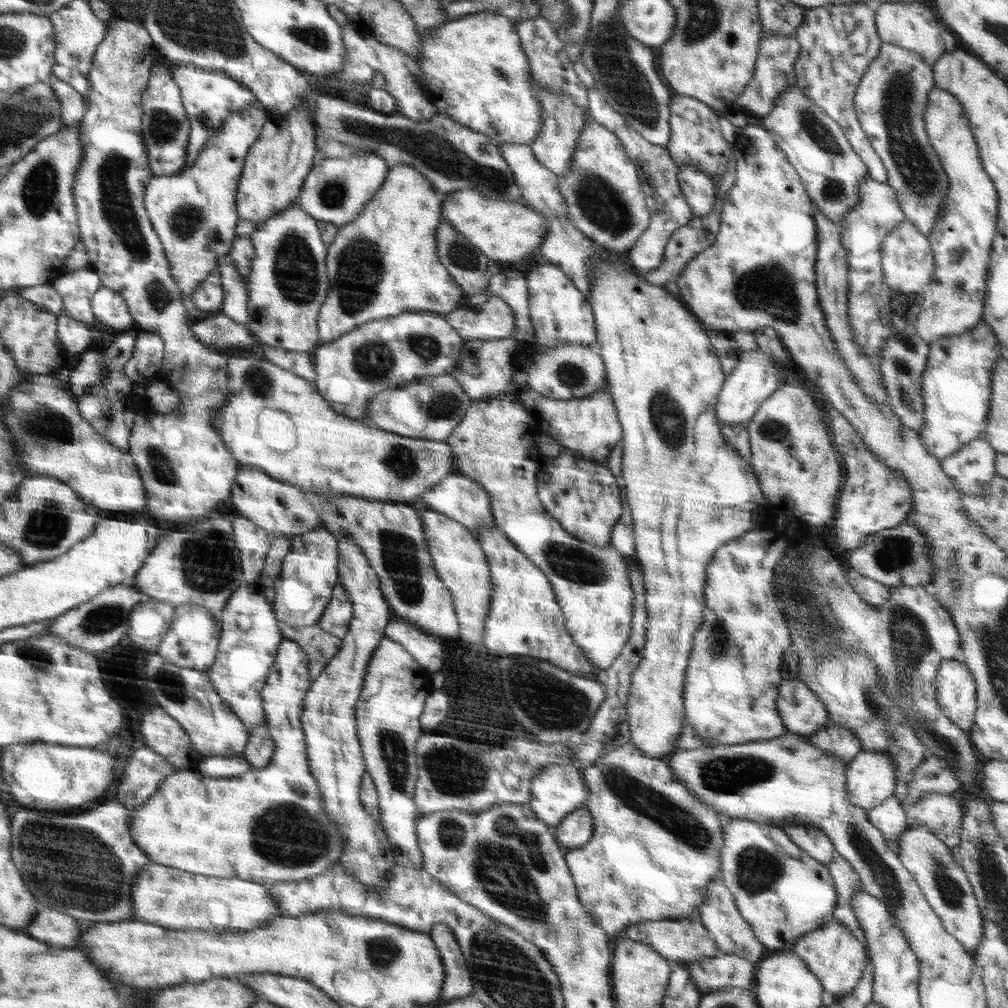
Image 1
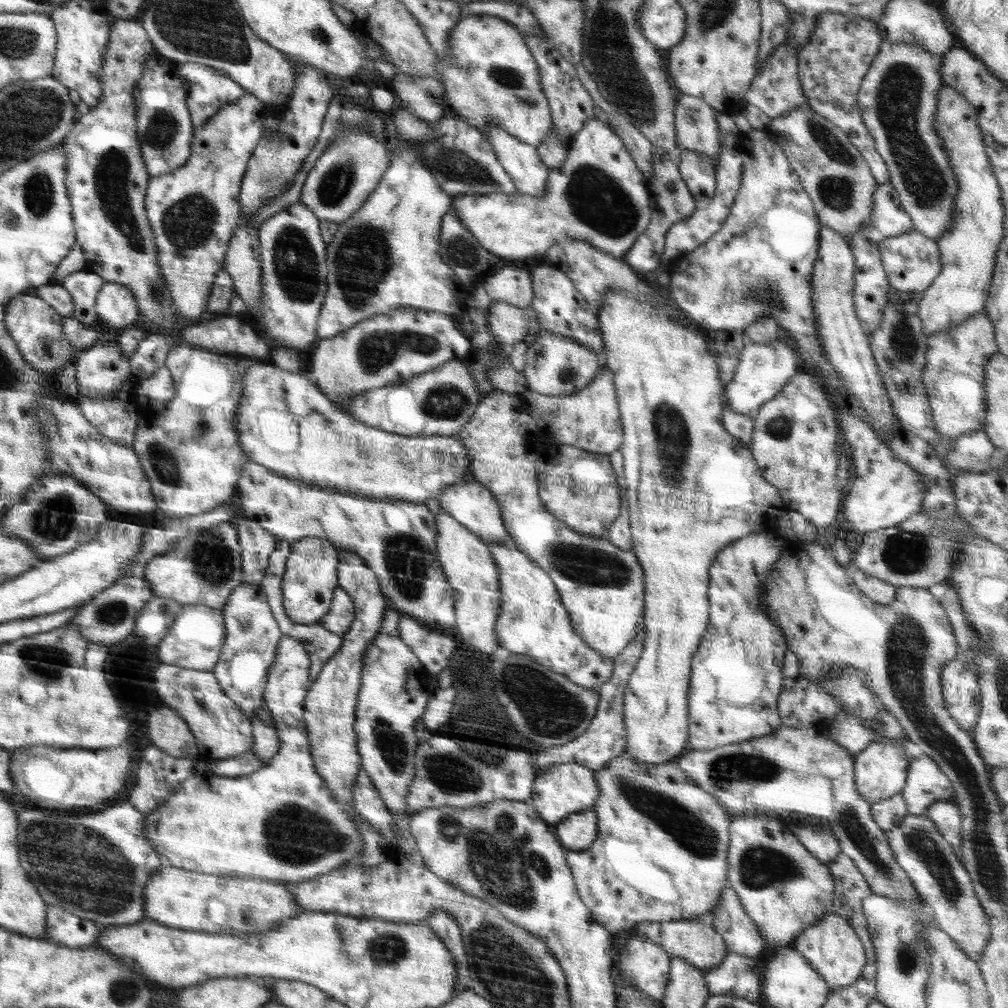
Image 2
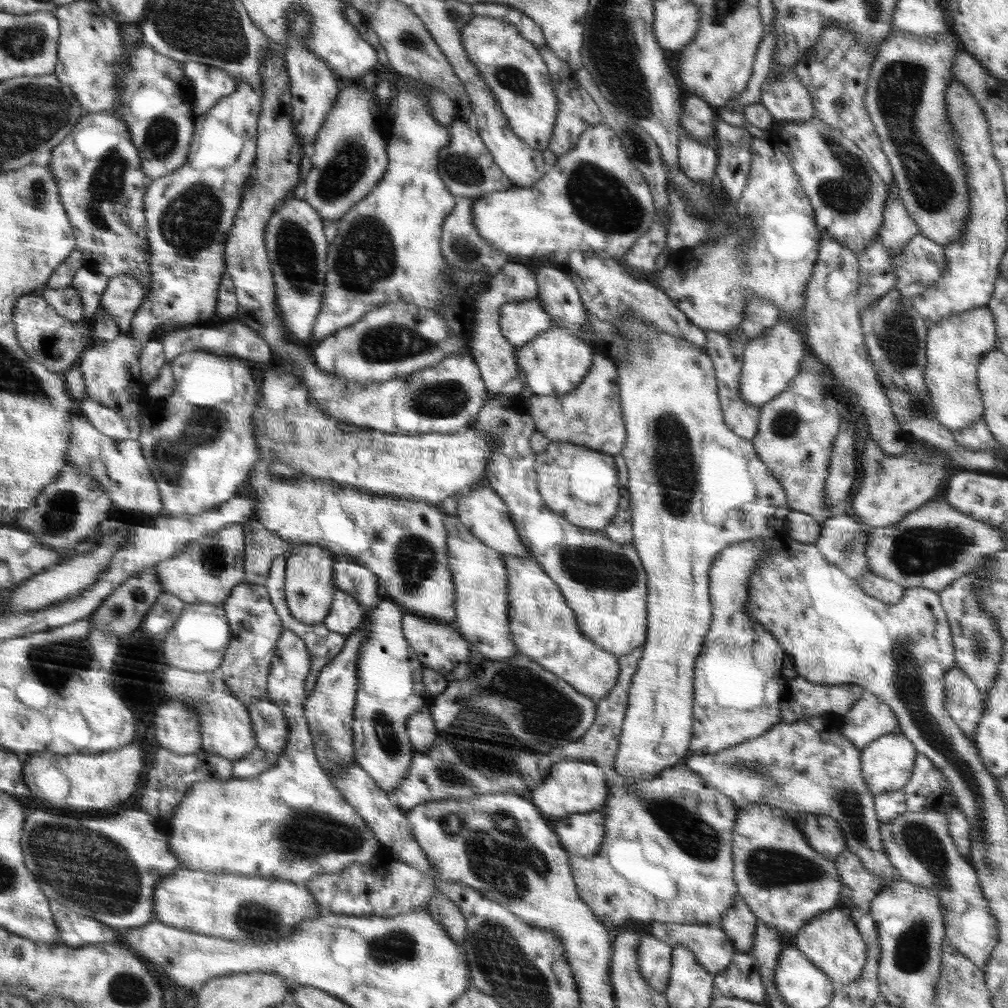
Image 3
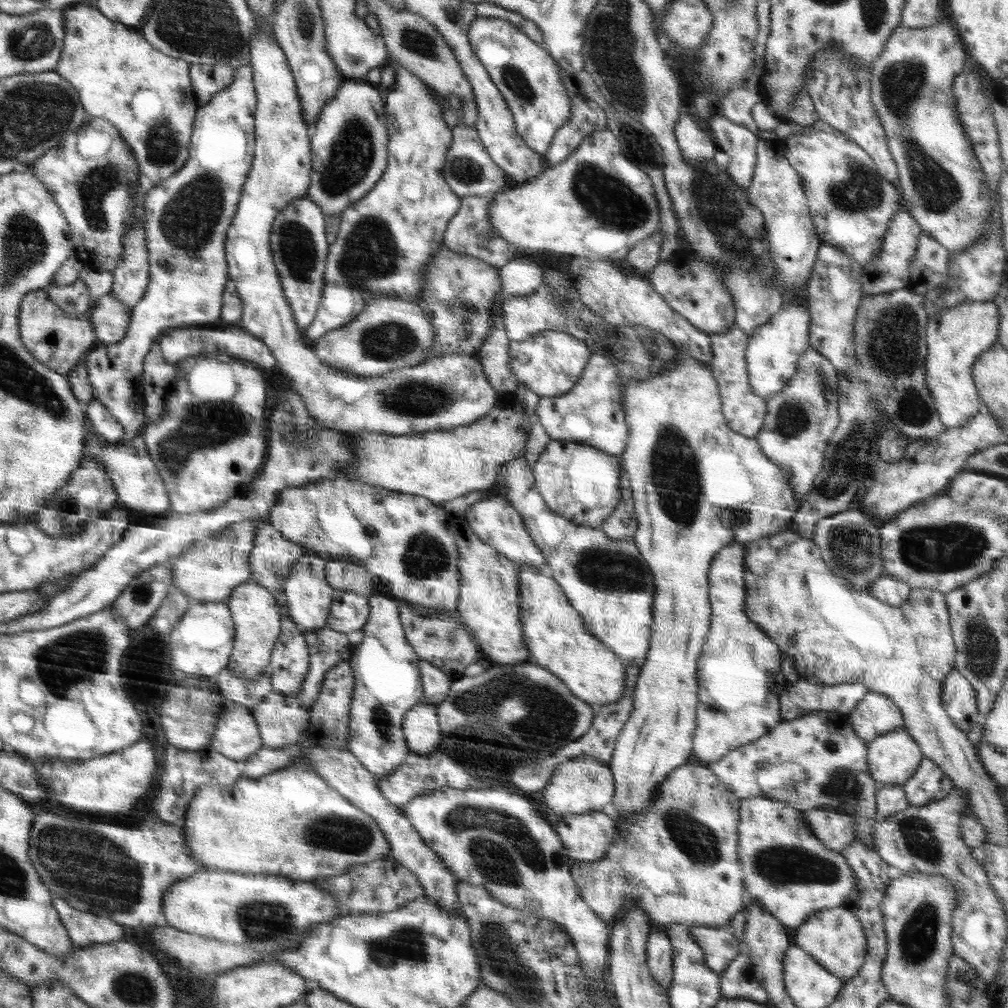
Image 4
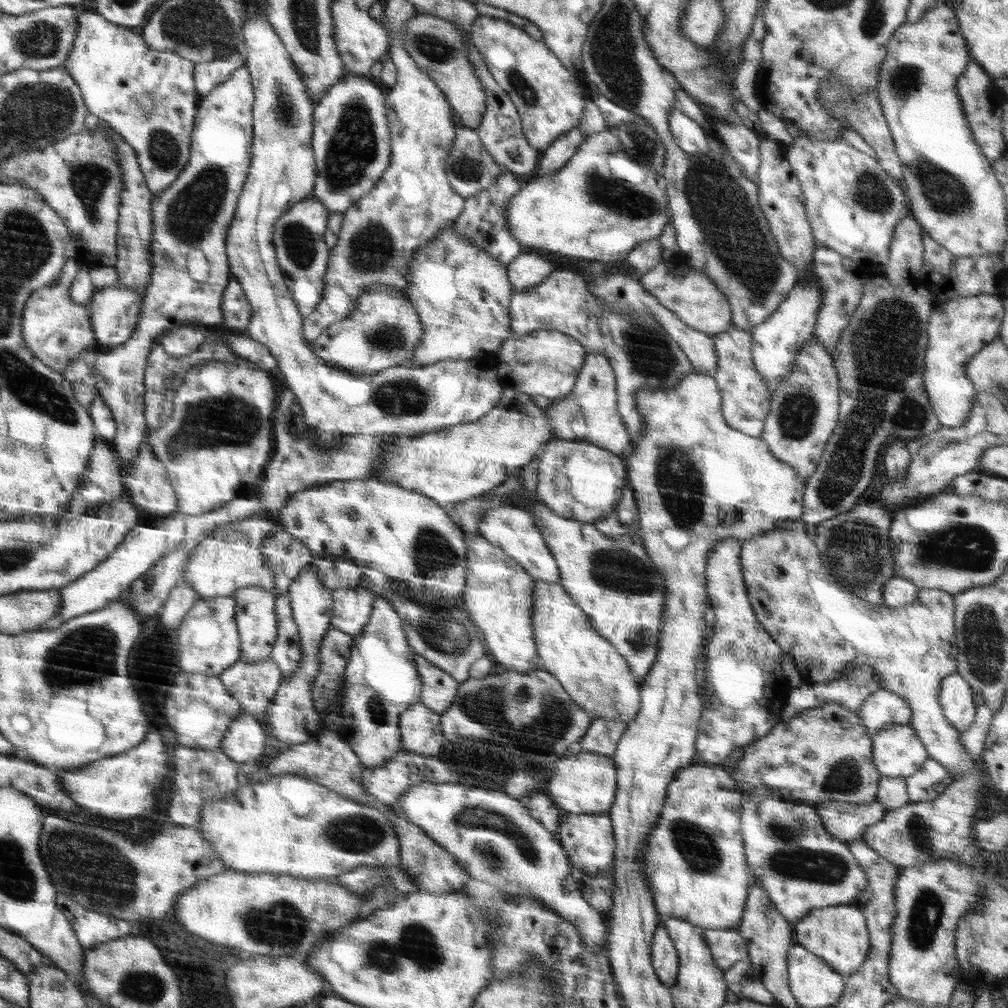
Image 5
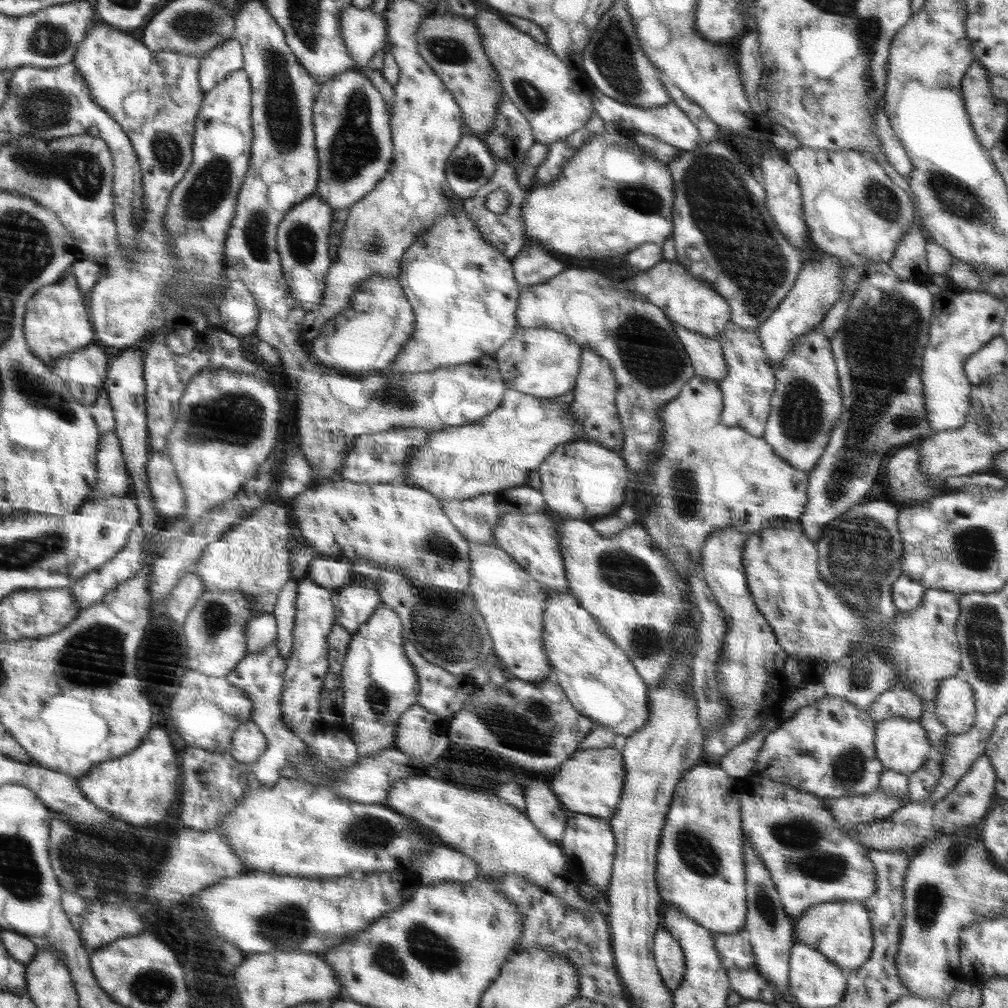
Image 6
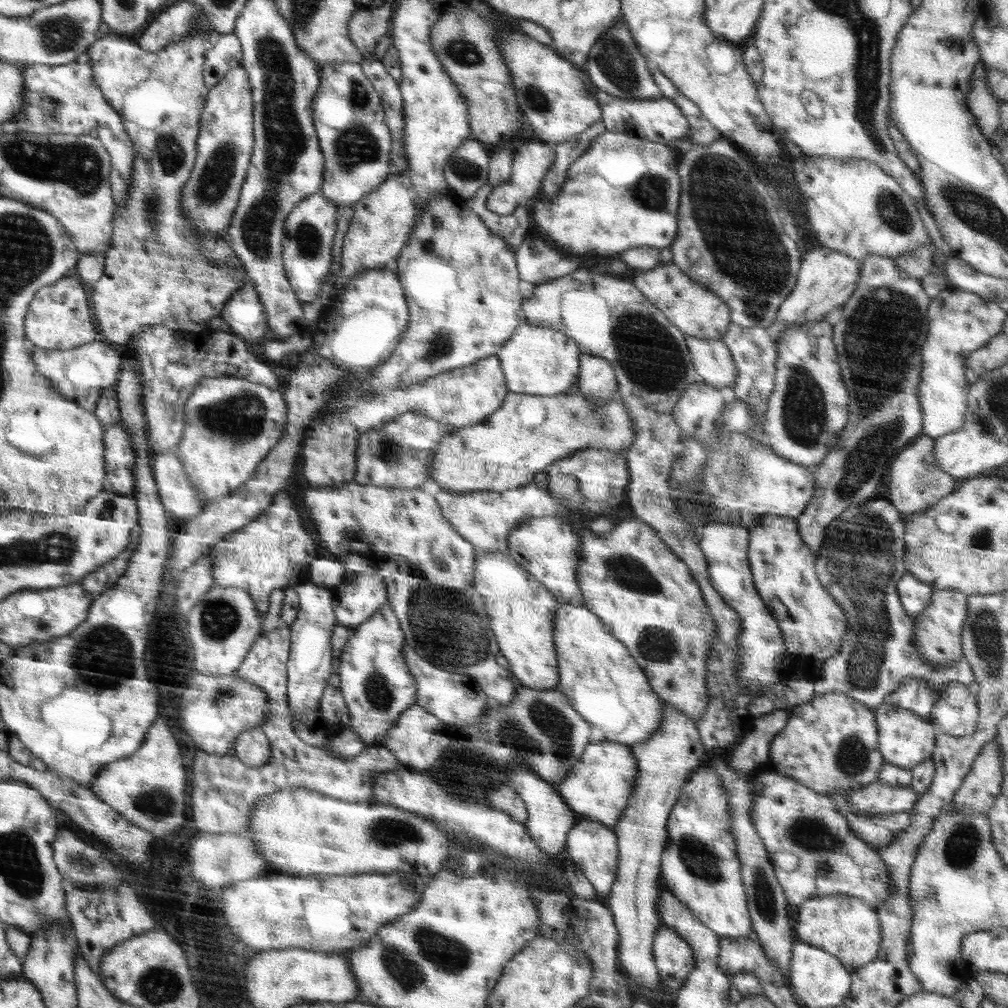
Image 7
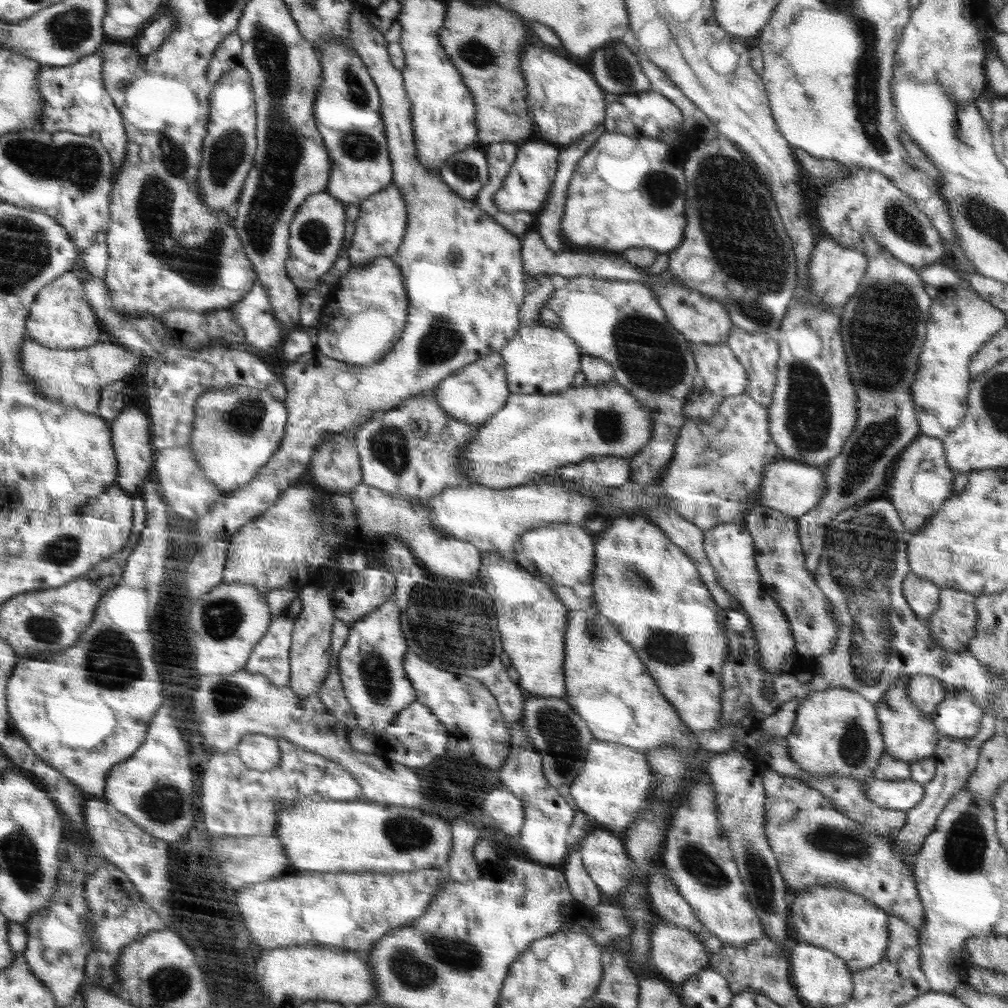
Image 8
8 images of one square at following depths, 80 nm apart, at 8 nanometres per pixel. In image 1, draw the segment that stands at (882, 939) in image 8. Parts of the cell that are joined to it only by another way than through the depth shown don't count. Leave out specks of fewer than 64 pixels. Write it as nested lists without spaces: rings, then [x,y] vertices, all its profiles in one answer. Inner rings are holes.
[[[836,918],[824,926],[804,934],[794,943],[792,950],[807,964],[808,969],[822,985],[827,997],[850,994],[864,975],[867,965],[865,946],[853,935],[853,932]]]

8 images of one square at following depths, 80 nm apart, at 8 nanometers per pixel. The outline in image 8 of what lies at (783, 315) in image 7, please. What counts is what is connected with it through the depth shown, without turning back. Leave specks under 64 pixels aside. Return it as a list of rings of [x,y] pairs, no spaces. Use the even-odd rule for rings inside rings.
[[[822,238],[810,255],[810,268],[808,268],[810,283],[807,290],[817,297],[817,300],[821,300],[821,306],[827,306],[827,308],[842,306],[856,292],[867,266],[866,255],[860,247],[844,248],[835,240]]]

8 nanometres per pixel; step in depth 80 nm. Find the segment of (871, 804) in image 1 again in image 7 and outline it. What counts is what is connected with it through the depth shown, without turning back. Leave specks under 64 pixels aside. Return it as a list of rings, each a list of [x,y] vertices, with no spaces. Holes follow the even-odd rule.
[[[888,704],[878,705],[875,709],[875,717],[878,727],[877,749],[885,762],[911,769],[931,759],[935,747],[936,727],[928,718],[922,718],[901,706],[892,709]]]

